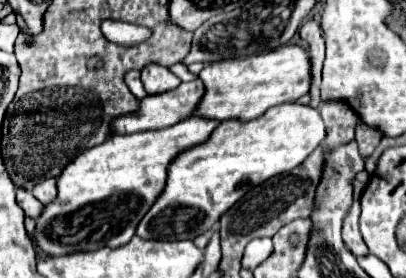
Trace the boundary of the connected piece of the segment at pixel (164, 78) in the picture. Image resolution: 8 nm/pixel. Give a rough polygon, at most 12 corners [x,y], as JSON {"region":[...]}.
{"region":[[156,62],[142,68],[148,94],[180,86],[180,78]]}

